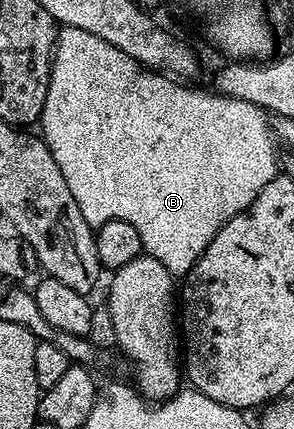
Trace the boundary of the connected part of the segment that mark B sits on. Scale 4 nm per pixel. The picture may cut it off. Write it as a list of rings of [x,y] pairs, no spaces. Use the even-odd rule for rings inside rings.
[[[65,26],[59,31],[56,39],[56,50],[52,54],[52,78],[48,82],[46,104],[40,113],[39,129],[42,128],[44,143],[50,148],[54,156],[54,164],[62,168],[62,176],[70,193],[74,196],[82,216],[94,228],[99,228],[108,222],[108,214],[118,220],[126,220],[126,224],[134,224],[138,228],[138,236],[142,236],[143,253],[158,260],[174,276],[183,276],[194,268],[194,264],[202,256],[202,252],[214,240],[214,236],[231,218],[242,213],[270,184],[270,180],[277,177],[278,158],[272,155],[272,130],[268,127],[269,115],[260,107],[250,104],[246,100],[225,98],[215,92],[207,94],[204,90],[191,90],[191,85],[181,84],[177,79],[163,73],[153,72],[131,58],[126,52],[114,48],[106,40],[74,26]]]

